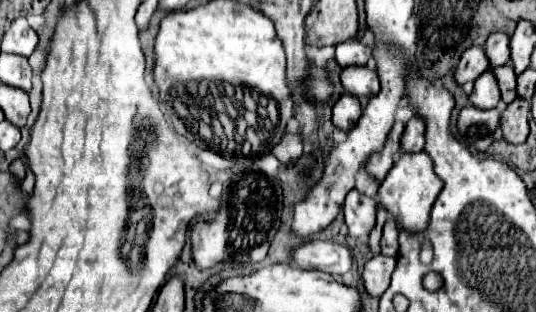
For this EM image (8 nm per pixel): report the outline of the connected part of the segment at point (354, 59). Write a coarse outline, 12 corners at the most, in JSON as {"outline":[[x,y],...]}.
{"outline":[[359,40],[339,44],[341,68],[365,66],[371,48]]}

